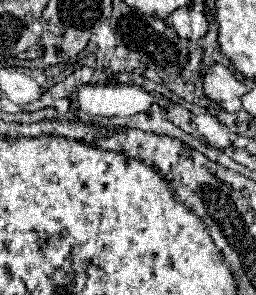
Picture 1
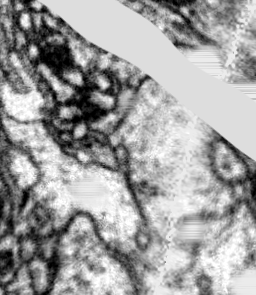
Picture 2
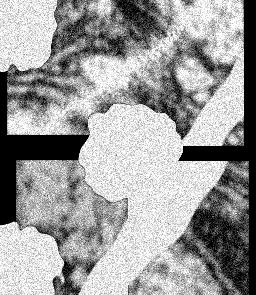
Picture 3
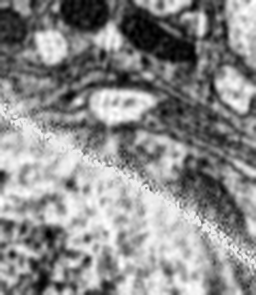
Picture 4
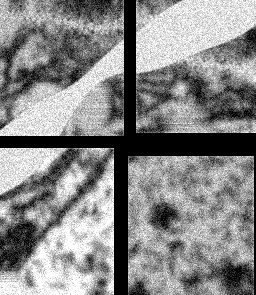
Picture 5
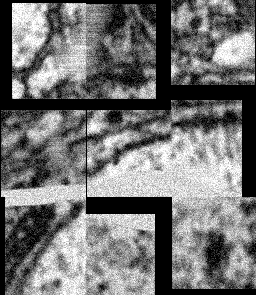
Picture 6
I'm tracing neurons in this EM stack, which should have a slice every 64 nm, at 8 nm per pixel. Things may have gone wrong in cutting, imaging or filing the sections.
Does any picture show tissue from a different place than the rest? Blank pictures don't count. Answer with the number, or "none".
2

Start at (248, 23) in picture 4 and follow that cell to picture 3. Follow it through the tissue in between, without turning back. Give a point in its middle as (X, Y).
(225, 18)

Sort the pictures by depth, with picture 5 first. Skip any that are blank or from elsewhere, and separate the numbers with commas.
5, 6, 1, 3, 4

